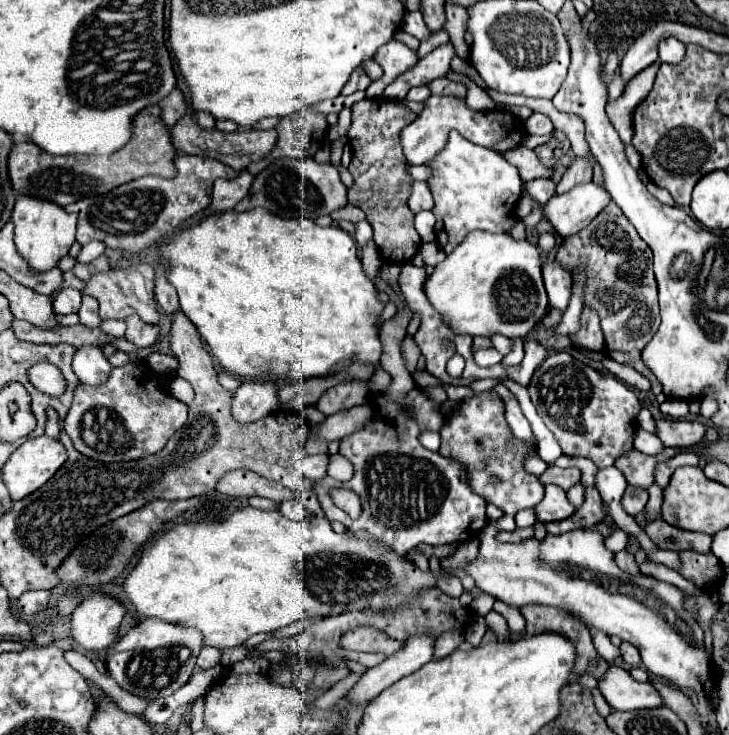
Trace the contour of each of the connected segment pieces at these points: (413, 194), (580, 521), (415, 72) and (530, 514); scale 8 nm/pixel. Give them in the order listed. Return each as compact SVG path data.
M412 182L410 188L410 198L408 198L408 206L412 212L420 212L420 210L432 210L434 202L432 202L432 194L426 186L426 182Z
M588 486L586 488L586 494L584 494L584 504L566 520L560 520L558 524L544 524L546 532L552 534L552 536L558 536L562 532L568 532L568 530L576 530L576 528L592 528L594 524L598 524L600 520L604 520L604 510L602 510L602 500L600 500L600 494L594 486Z
M450 42L438 46L428 56L420 58L410 70L400 74L392 84L388 84L384 90L384 98L386 100L404 100L410 88L430 84L432 80L446 76L450 70L450 60L454 54L456 52L454 52L454 46Z
M522 510L516 514L516 526L518 528L526 528L526 526L534 526L536 524L536 514L534 510Z

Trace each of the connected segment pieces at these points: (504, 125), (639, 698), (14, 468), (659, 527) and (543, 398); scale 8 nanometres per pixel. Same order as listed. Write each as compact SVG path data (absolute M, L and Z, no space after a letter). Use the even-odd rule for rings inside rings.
M430 96L424 102L424 110L416 116L416 120L400 132L400 144L402 144L406 160L410 164L430 162L430 158L434 158L434 154L438 154L442 150L442 146L446 144L448 132L452 128L458 130L466 140L480 144L480 146L486 146L486 148L492 148L496 152L506 152L510 148L516 148L522 142L522 138L526 136L526 128L520 122L520 118L516 118L508 110L504 110L504 112L498 112L498 110L478 112L478 110L468 108L462 98Z
M618 666L608 668L604 680L598 682L600 692L614 710L646 710L664 706L662 696L650 682L634 682L630 672Z
M38 436L22 442L12 452L8 462L2 466L2 482L6 484L12 502L18 502L20 498L26 498L34 490L38 490L48 478L54 476L54 472L64 464L64 460L66 460L66 450L58 440L52 440L48 436Z
M656 518L644 526L644 532L650 536L650 540L662 548L662 550L694 550L694 552L708 552L712 536L700 534L700 532L688 532L670 526L662 518Z
M558 352L550 354L536 368L528 392L538 416L554 432L566 456L582 456L592 460L598 468L608 468L614 464L618 454L632 448L636 414L642 404L634 390L612 374L602 374L590 366L584 366L584 362L572 354Z

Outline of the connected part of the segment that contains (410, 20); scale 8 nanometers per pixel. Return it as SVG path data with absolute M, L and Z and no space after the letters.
M406 12L404 20L402 20L402 30L416 36L418 40L428 40L428 36L430 36L430 30L426 30L426 24L424 24L420 12Z

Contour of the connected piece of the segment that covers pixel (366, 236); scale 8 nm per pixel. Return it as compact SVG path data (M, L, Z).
M366 220L356 222L354 226L356 226L356 242L358 242L360 248L364 248L368 242L372 242L372 228Z

